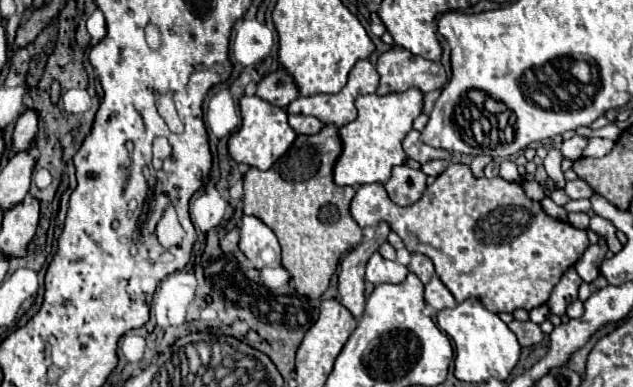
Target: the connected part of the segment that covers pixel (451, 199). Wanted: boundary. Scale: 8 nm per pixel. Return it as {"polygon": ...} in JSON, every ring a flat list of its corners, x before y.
{"polygon":[[449,163,447,171,441,173,435,183,427,187,423,197,409,207,395,205,381,183,361,185,351,201,351,215,361,227,377,227,381,221,389,221,391,229,403,239,407,251,423,253,435,263,439,279,447,285,457,303,477,297,493,313,513,313,515,309,529,311,547,303,561,275,575,265,589,247,585,231,547,217,541,205,531,201,519,183,509,183,501,177,475,179,471,169,461,163]]}

